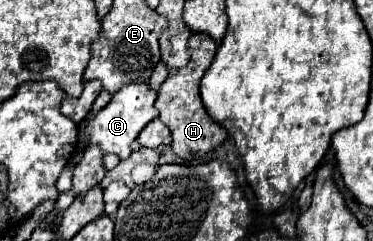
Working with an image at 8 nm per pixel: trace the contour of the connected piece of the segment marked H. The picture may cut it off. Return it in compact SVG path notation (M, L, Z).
M192 34L190 38L190 62L188 66L180 70L172 70L166 82L158 90L158 100L156 108L160 110L160 120L170 126L172 130L172 150L180 158L190 158L190 156L204 156L210 150L216 150L224 140L226 140L226 130L218 122L214 122L200 98L200 78L212 64L212 58L216 54L218 42L210 38L208 34Z

